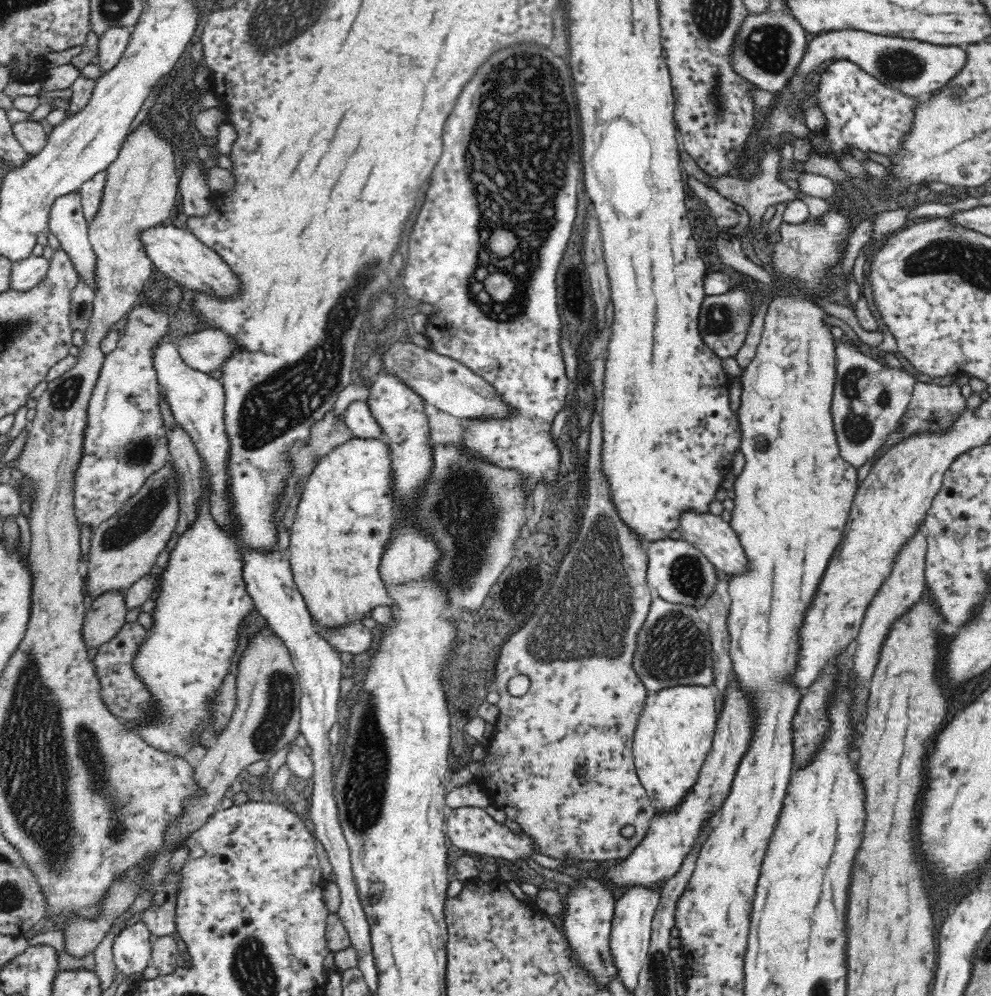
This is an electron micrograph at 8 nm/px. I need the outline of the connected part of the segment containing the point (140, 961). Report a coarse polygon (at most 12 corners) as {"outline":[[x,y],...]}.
{"outline":[[138,916],[114,934],[118,971],[142,980],[150,929]]}

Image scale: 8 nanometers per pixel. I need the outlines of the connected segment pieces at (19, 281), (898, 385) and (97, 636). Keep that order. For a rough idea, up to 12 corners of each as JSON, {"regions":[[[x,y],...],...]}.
{"regions":[[[40,256],[11,262],[9,286],[30,291],[51,270]],[[836,340],[831,402],[859,469],[897,428],[914,377]],[[122,592],[96,597],[84,616],[91,652],[124,626]]]}

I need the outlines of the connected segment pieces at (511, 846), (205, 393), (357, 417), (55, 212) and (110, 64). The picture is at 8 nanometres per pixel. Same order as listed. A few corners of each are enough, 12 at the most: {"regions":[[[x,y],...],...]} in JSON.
{"regions":[[[485,808],[452,809],[450,842],[476,857],[528,859],[528,835],[512,834]],[[162,338],[153,365],[205,460],[210,510],[230,524],[224,389]],[[364,400],[350,402],[342,420],[353,436],[383,437]],[[79,191],[50,206],[48,230],[95,292],[97,254]],[[112,27],[99,38],[100,75],[124,56],[130,29]]]}

